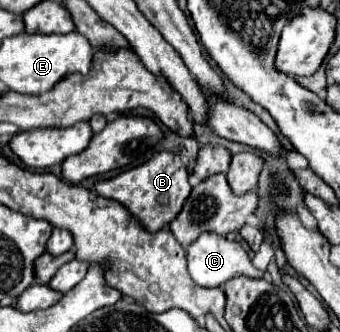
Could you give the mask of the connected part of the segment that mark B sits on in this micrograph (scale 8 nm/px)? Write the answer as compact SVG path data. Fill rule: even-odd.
M155 152L155 156L151 156L145 164L129 168L129 170L117 174L115 178L107 178L107 180L97 182L95 192L105 198L117 200L135 218L139 218L141 224L149 232L157 232L181 212L185 198L191 194L191 184L187 178L189 178L189 172L187 172L185 164L181 162L179 154Z

